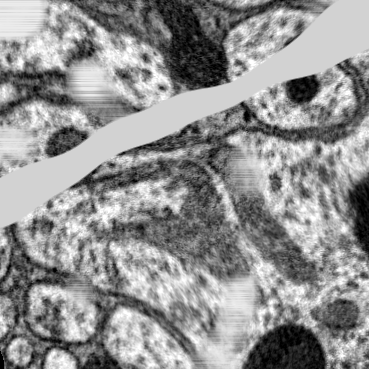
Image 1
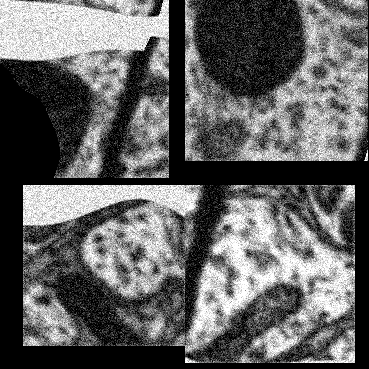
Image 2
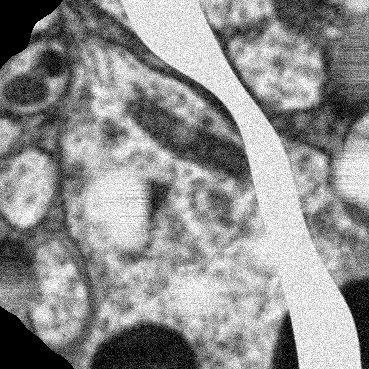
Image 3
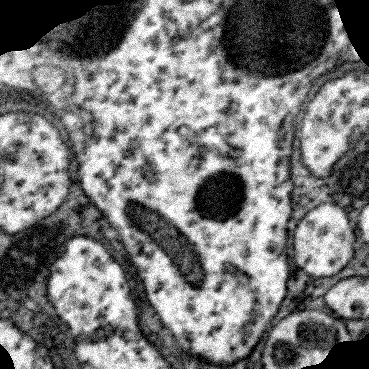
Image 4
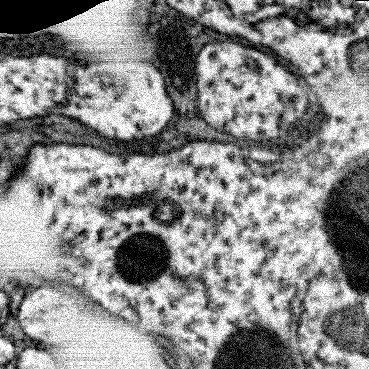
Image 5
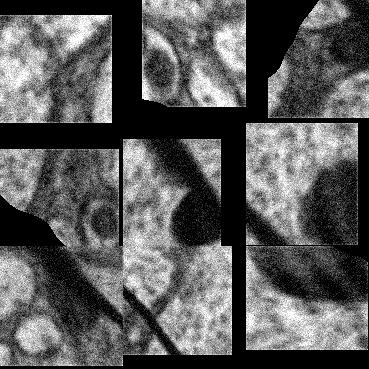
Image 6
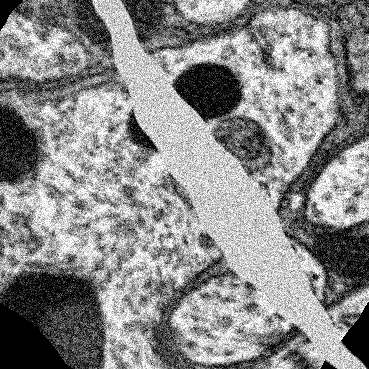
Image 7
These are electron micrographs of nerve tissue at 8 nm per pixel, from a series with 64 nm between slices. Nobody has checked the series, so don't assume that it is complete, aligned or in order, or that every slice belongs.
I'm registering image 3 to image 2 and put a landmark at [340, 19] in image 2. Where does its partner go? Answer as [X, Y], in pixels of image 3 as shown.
[100, 299]

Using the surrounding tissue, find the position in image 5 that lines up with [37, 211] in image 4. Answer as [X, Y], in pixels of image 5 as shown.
[205, 87]

